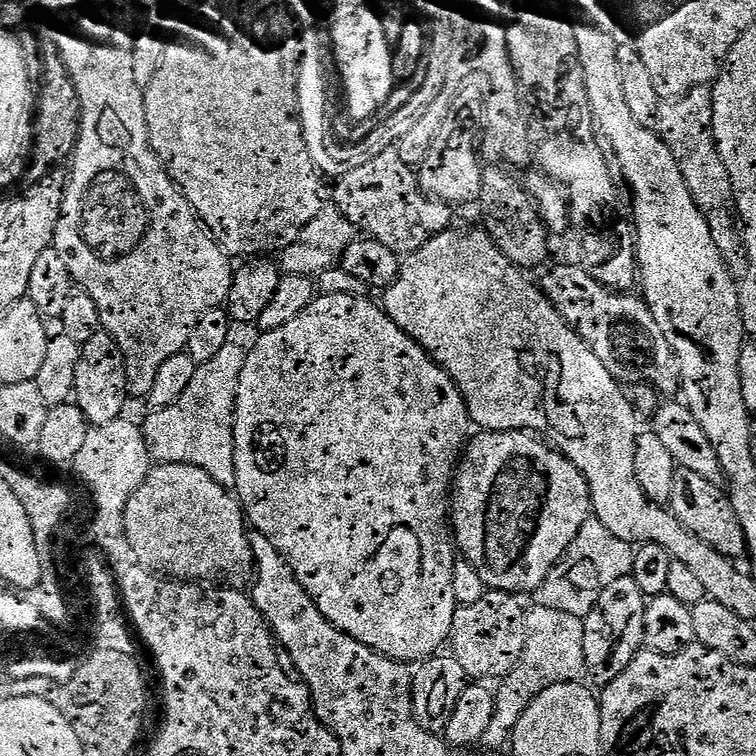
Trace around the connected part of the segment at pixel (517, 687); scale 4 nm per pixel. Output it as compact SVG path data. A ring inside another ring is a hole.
M543 606L529 607L528 637L522 650L522 658L508 671L507 676L499 681L500 688L495 689L496 705L494 718L490 718L490 726L482 741L483 747L496 748L499 744L507 745L512 739L512 731L522 718L526 706L544 688L555 684L570 684L577 679L576 671L584 668L584 622L574 614L560 609Z

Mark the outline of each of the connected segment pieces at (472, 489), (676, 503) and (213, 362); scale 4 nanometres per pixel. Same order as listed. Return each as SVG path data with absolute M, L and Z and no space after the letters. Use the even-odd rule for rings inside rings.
M480 430L469 439L459 461L458 471L454 476L454 487L450 492L450 527L454 533L454 543L462 553L463 559L469 560L482 574L489 589L498 592L511 592L513 594L535 593L550 574L550 570L561 558L564 557L568 547L574 542L578 530L593 515L592 491L588 488L588 479L584 473L568 458L563 451L555 452L548 444L543 444L539 435L528 430L517 430L515 432L490 432Z
M681 471L676 477L676 489L672 492L670 508L689 532L701 536L707 544L714 546L724 556L740 558L746 552L743 522L732 505L731 495L721 485L720 488L708 476Z
M229 342L214 358L199 365L187 386L185 393L173 405L149 411L148 421L143 421L144 437L148 449L152 451L153 461L161 464L193 464L205 468L221 484L232 486L236 483L236 463L234 454L236 446L232 439L234 417L236 415L236 397L239 390L239 376L242 374L246 352L236 342Z

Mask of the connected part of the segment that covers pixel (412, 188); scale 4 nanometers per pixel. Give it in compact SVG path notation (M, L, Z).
M389 150L378 154L372 161L341 176L335 186L337 186L334 188L335 207L339 208L344 216L347 216L353 224L359 226L363 231L365 228L368 231L365 233L371 239L382 242L397 254L417 252L426 242L430 242L430 238L434 238L439 232L445 232L448 228L453 227L453 209L443 200L426 194L417 173L410 170L409 164L403 160L399 151Z

